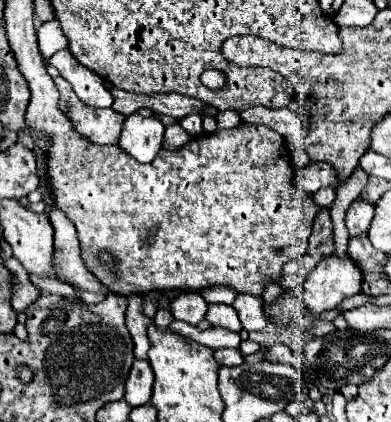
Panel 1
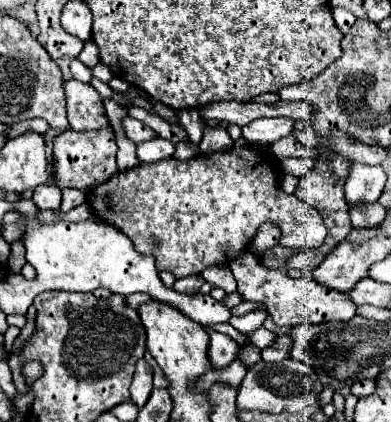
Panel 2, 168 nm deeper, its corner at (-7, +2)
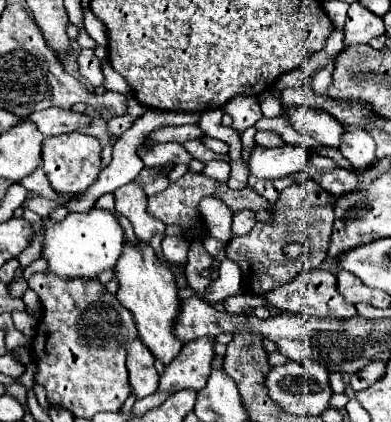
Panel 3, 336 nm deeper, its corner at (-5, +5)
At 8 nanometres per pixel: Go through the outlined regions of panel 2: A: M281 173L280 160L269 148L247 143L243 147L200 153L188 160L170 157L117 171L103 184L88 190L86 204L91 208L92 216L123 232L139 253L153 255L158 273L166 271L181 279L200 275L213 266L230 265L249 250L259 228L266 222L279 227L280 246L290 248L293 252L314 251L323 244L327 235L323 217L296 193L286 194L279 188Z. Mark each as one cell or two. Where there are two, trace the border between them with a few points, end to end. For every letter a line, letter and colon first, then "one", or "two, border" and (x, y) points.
A: one

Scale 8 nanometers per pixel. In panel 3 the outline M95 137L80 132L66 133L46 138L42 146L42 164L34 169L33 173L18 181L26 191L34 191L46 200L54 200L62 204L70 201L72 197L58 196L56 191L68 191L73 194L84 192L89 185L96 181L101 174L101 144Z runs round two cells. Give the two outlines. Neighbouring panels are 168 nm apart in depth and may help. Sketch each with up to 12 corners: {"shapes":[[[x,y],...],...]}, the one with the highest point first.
{"shapes":[[[80,132],[46,138],[52,189],[84,192],[101,174],[101,144]],[[45,170],[33,173],[18,181],[26,191],[34,191],[46,200],[65,204],[72,197],[58,196],[49,184]]]}

